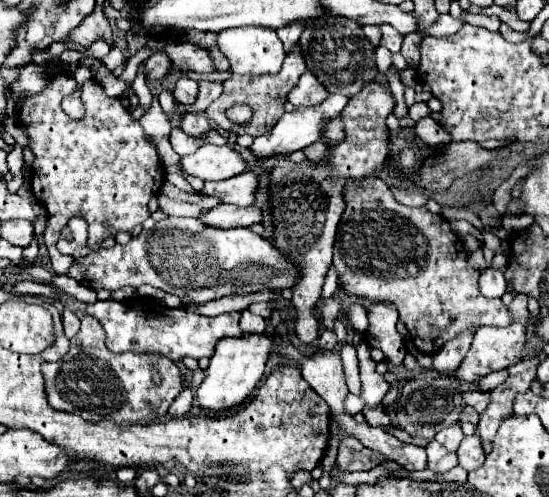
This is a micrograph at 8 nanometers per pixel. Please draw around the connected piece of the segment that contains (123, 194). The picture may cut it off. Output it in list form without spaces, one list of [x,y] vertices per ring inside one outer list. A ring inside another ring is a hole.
[[[57,73],[39,95],[25,99],[17,121],[29,133],[27,147],[35,155],[31,187],[33,195],[49,211],[49,223],[43,237],[57,275],[63,275],[73,263],[73,257],[61,255],[55,247],[61,229],[71,217],[87,221],[87,247],[91,251],[99,251],[101,243],[109,235],[115,235],[121,229],[129,231],[151,215],[147,203],[161,191],[165,181],[157,149],[147,141],[143,127],[127,109],[123,109],[121,101],[107,97],[103,87],[93,79],[77,85],[67,73]],[[75,89],[81,91],[81,99],[87,109],[87,115],[77,121],[69,119],[61,109],[61,99],[71,95]],[[105,221],[109,221],[111,229],[103,225]]]

